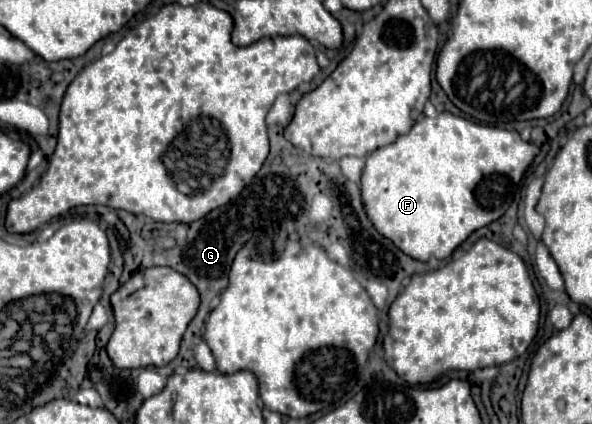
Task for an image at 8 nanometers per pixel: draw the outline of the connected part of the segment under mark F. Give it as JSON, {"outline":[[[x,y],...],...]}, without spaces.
{"outline":[[[441,112],[437,118],[427,118],[425,116],[423,120],[415,122],[413,128],[405,136],[399,136],[397,142],[393,142],[389,146],[383,146],[383,148],[377,148],[375,152],[371,152],[367,156],[367,162],[365,162],[365,168],[363,168],[363,174],[361,174],[361,196],[363,196],[363,202],[365,202],[365,212],[369,220],[373,222],[373,226],[377,228],[377,232],[383,234],[385,238],[389,238],[407,256],[411,256],[415,260],[421,260],[421,262],[427,262],[431,258],[443,260],[443,258],[451,256],[451,252],[463,240],[467,240],[467,236],[471,232],[491,224],[493,220],[497,220],[497,218],[501,218],[505,214],[505,210],[509,208],[515,192],[521,188],[521,180],[523,180],[525,170],[529,168],[529,164],[533,162],[533,158],[537,154],[539,154],[539,148],[535,144],[531,144],[531,142],[523,142],[515,130],[499,130],[499,128],[493,128],[493,126],[475,124],[475,122],[469,122],[465,118],[453,116],[451,112]]]}

